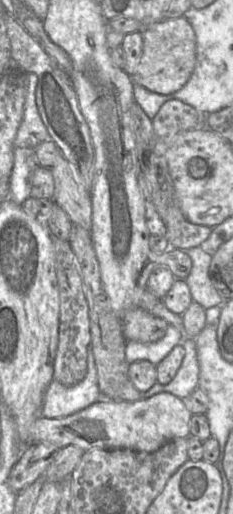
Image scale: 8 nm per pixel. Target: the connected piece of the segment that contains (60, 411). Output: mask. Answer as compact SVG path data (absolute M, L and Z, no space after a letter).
M89 345L85 378L71 387L52 380L44 394L40 417L66 417L90 406L101 397L94 353Z

